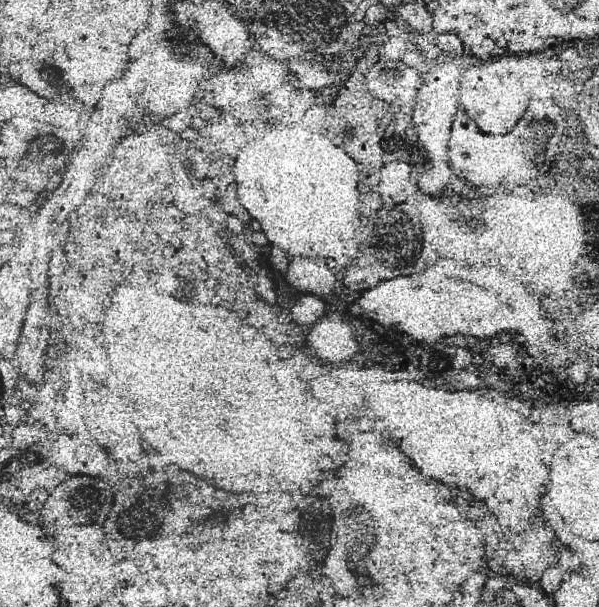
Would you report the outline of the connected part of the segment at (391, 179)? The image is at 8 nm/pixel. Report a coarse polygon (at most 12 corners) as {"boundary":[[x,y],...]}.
{"boundary":[[405,163],[381,169],[381,201],[403,203],[417,191]]}

